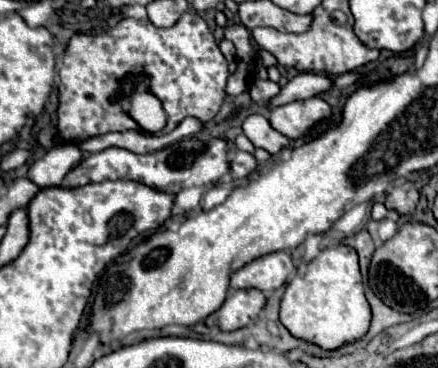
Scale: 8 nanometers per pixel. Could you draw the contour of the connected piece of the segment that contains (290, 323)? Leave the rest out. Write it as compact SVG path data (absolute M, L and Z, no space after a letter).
M337 246L323 250L311 264L303 264L297 270L297 276L287 284L281 298L281 324L291 332L293 338L311 342L321 350L337 350L345 344L361 340L371 324L371 308L363 292L357 252L349 246Z

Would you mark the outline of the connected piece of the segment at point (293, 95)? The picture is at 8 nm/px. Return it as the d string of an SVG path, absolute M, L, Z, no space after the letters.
M297 74L289 84L269 102L269 108L293 102L293 100L307 100L313 96L321 96L333 88L333 80L323 74Z

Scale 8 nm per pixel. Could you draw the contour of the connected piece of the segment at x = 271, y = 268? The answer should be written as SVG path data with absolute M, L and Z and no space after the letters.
M281 250L275 254L267 254L263 258L253 260L251 264L243 266L231 276L231 288L257 288L261 292L277 290L281 288L287 278L295 272L295 266L291 262L291 256Z

